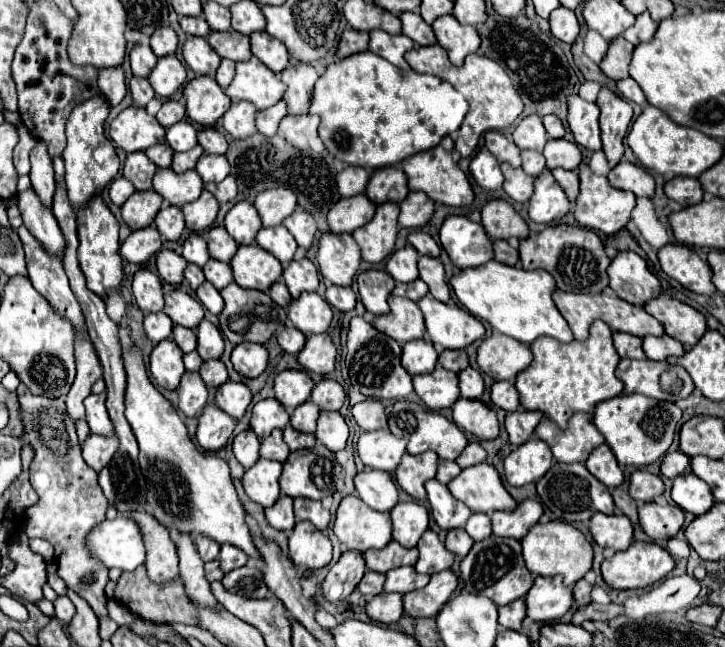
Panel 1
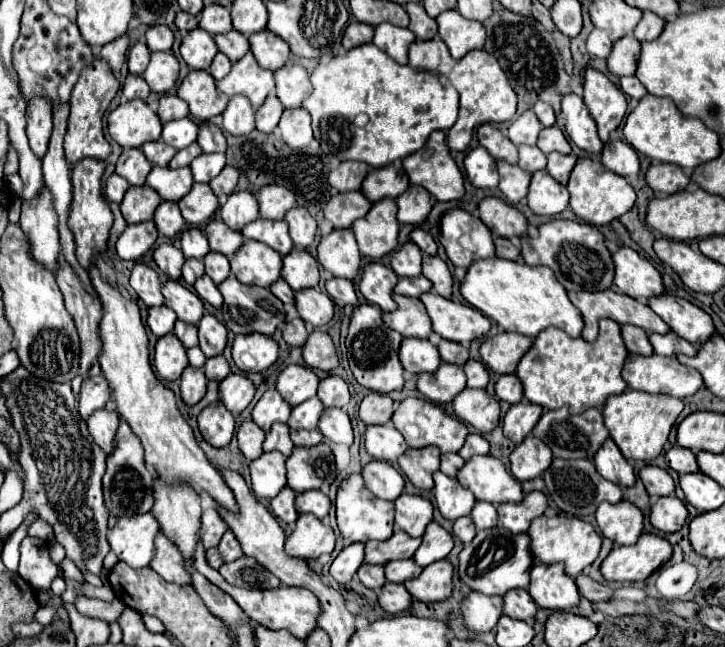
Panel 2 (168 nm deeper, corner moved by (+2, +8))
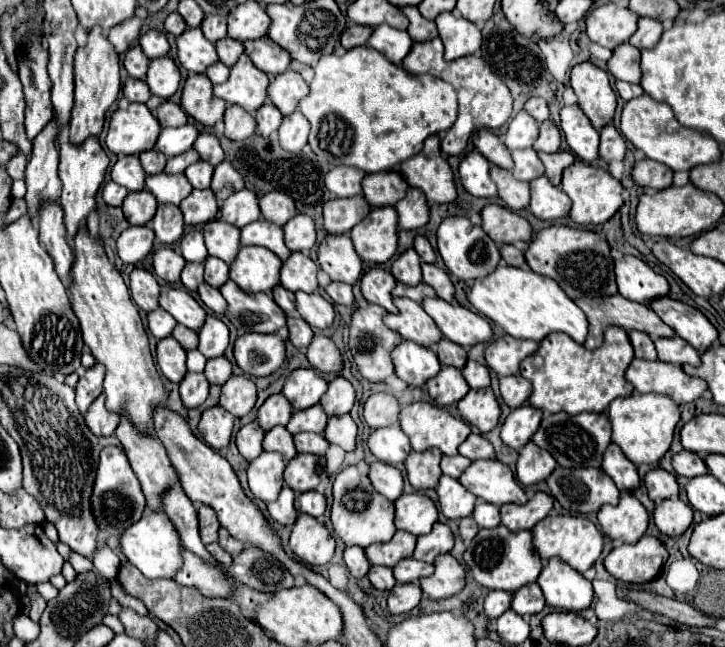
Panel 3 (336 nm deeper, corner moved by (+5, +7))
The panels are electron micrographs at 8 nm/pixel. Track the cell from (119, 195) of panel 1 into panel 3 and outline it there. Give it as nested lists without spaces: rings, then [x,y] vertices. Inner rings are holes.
[[[114,181],[106,183],[106,185],[104,185],[104,189],[102,189],[102,197],[104,197],[106,205],[112,205],[112,207],[120,207],[126,195],[128,195],[128,189],[126,189],[126,187],[116,185]]]

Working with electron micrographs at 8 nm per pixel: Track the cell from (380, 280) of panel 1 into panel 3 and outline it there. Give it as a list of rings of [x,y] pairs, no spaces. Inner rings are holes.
[[[372,267],[368,269],[362,279],[360,279],[360,289],[366,301],[382,305],[388,313],[396,313],[396,305],[392,303],[392,289],[396,287],[396,279],[392,277],[392,273],[380,269],[380,267]]]

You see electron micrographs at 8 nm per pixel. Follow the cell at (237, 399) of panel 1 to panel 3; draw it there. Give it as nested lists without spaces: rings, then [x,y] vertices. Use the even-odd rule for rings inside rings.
[[[230,377],[222,385],[220,405],[234,417],[244,417],[256,403],[256,385],[248,377]]]

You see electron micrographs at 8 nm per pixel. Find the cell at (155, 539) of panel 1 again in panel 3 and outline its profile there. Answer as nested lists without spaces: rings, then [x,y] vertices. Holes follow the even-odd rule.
[[[184,551],[184,563],[178,575],[174,577],[176,583],[186,587],[196,587],[204,597],[224,597],[228,599],[234,591],[234,583],[230,583],[228,575],[194,555],[192,551]]]

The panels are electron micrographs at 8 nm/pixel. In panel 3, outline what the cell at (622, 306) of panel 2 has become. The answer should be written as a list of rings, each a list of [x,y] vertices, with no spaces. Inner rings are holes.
[[[614,295],[614,297],[598,297],[598,299],[592,299],[592,297],[582,297],[582,299],[576,299],[576,305],[586,313],[588,317],[588,323],[590,323],[590,331],[588,331],[588,339],[584,343],[584,347],[588,349],[596,349],[600,347],[600,339],[604,337],[604,329],[610,327],[610,325],[618,325],[618,327],[624,327],[626,331],[642,331],[646,335],[650,335],[652,339],[660,339],[660,337],[672,337],[674,335],[674,329],[670,329],[652,309],[648,309],[646,305],[640,305],[640,303],[634,303],[634,301],[628,301],[624,299],[622,295]]]

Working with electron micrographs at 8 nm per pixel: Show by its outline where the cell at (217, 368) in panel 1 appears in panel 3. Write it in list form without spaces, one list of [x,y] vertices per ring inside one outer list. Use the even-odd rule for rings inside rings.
[[[226,357],[208,359],[204,375],[210,381],[210,385],[224,385],[232,375],[232,365],[230,365],[230,361]]]

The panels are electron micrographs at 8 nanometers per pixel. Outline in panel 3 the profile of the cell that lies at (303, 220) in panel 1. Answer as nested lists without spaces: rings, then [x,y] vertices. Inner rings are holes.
[[[296,215],[284,225],[284,235],[286,235],[286,247],[290,251],[300,251],[308,253],[314,243],[316,243],[316,229],[314,229],[314,219],[306,215]]]

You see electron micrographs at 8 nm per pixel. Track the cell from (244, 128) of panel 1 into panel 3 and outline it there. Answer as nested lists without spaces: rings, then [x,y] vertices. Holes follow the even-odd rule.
[[[228,105],[224,113],[224,125],[226,125],[224,135],[232,141],[248,139],[256,131],[256,119],[240,105]]]

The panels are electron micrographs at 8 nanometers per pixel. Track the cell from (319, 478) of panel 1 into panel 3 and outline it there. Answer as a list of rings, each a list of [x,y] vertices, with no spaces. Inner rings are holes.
[[[298,453],[284,471],[284,481],[294,493],[318,489],[324,479],[324,457]]]

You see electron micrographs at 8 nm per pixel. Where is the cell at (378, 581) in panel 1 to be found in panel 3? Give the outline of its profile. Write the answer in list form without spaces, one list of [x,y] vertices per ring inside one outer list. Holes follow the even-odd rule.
[[[372,567],[368,571],[368,579],[380,591],[390,591],[396,585],[396,579],[394,579],[390,567]]]

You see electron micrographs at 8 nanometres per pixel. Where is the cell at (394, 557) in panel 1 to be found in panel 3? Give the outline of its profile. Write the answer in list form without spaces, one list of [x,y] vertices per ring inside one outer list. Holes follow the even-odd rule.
[[[396,531],[396,535],[386,543],[372,543],[366,547],[366,557],[372,565],[394,567],[400,559],[412,557],[416,547],[416,537],[406,531]]]

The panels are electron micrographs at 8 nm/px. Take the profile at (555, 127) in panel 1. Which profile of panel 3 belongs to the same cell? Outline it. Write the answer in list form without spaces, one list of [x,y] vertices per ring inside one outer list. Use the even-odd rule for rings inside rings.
[[[532,97],[532,99],[528,99],[526,101],[526,105],[524,105],[524,109],[536,119],[536,121],[546,121],[546,119],[550,119],[550,113],[548,113],[548,105],[546,105],[546,101],[542,99],[542,97]]]

